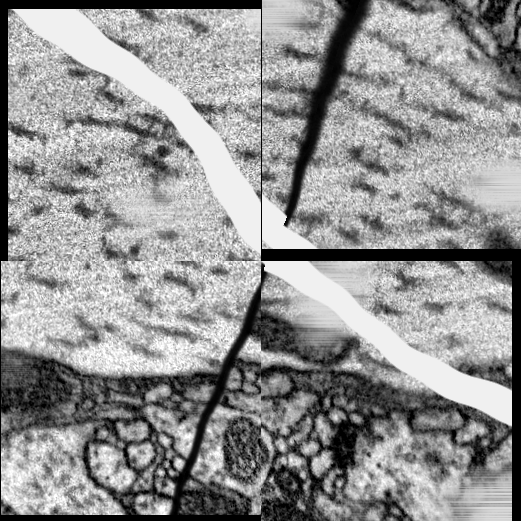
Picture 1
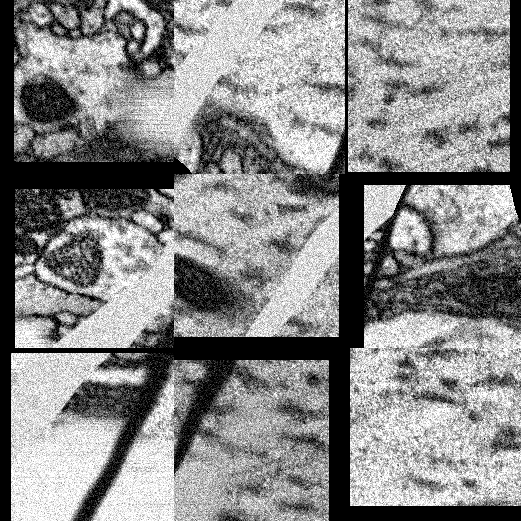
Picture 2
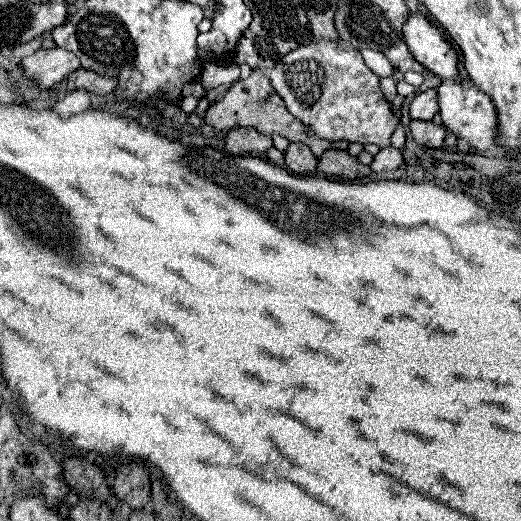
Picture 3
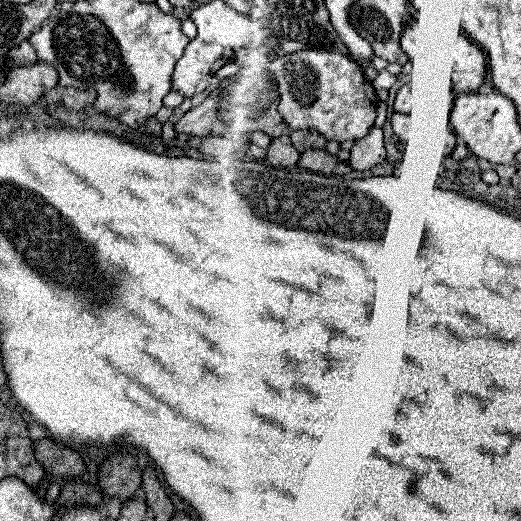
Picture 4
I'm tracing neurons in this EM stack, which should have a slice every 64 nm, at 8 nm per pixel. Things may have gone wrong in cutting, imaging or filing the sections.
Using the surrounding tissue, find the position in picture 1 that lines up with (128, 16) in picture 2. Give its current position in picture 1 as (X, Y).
(335, 512)

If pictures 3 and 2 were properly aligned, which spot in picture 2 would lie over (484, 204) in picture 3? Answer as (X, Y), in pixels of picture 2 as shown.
(460, 312)

